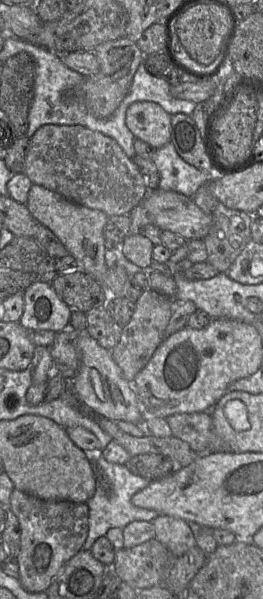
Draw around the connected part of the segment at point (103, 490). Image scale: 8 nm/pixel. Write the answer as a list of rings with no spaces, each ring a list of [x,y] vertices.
[[[89,457],[96,473],[98,486],[95,494],[86,502],[89,508],[89,530],[83,550],[90,550],[93,543],[100,537],[105,537],[112,528],[123,529],[134,521],[149,521],[160,514],[155,510],[136,507],[132,503],[132,497],[137,492],[147,487],[151,481],[131,473],[125,465],[108,462],[104,457]]]

